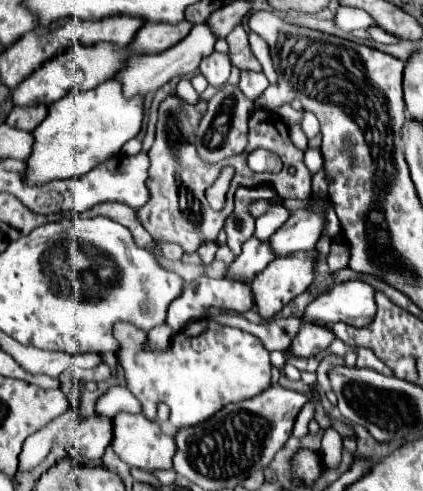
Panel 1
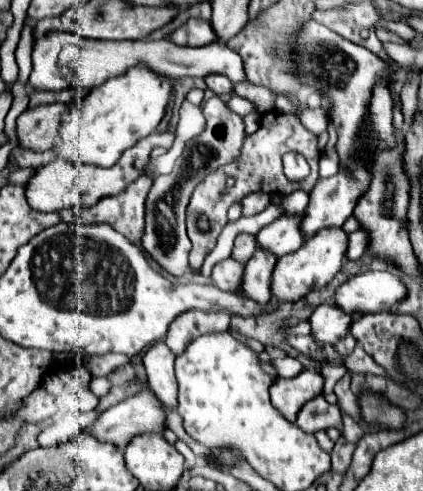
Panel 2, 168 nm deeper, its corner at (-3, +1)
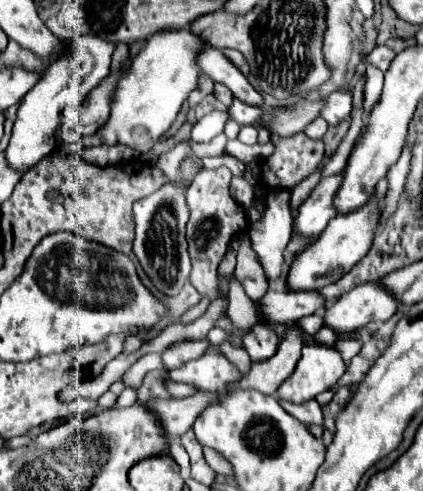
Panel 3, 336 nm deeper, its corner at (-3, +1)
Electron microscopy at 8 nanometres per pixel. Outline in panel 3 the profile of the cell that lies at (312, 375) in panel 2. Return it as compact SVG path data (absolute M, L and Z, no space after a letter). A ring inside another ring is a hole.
M317 343L303 347L303 357L299 359L293 375L277 389L277 397L291 403L311 401L321 391L331 389L343 371L345 363L333 347Z

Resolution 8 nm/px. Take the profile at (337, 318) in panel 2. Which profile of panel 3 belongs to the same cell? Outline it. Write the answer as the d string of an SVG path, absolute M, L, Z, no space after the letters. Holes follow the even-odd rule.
M363 283L341 295L323 313L325 327L341 335L363 329L371 321L387 321L401 305L383 289L381 283Z

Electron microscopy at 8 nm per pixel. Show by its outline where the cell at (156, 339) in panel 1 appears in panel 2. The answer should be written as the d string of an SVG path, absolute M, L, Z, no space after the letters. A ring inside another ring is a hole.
M165 343L153 345L143 355L143 365L147 371L147 383L151 391L169 407L177 407L177 379L173 373L173 353Z

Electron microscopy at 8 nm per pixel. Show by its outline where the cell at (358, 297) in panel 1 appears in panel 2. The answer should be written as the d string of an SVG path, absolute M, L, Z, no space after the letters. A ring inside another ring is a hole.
M365 271L363 275L351 277L347 283L343 283L335 293L335 303L349 311L349 313L379 313L379 311L391 311L399 301L407 297L407 287L399 277L387 271Z

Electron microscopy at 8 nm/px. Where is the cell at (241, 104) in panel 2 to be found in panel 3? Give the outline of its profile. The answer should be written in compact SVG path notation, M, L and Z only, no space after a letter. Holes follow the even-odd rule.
M211 111L207 117L199 119L195 125L193 125L193 131L191 131L191 139L193 141L211 141L215 135L223 133L223 127L227 121L229 121L229 111Z

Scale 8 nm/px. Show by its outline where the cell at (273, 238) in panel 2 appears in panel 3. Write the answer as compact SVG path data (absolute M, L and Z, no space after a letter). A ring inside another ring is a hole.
M341 175L325 177L317 183L305 203L299 207L297 217L293 219L293 235L317 237L327 223L337 215L333 209L333 195L341 183Z

